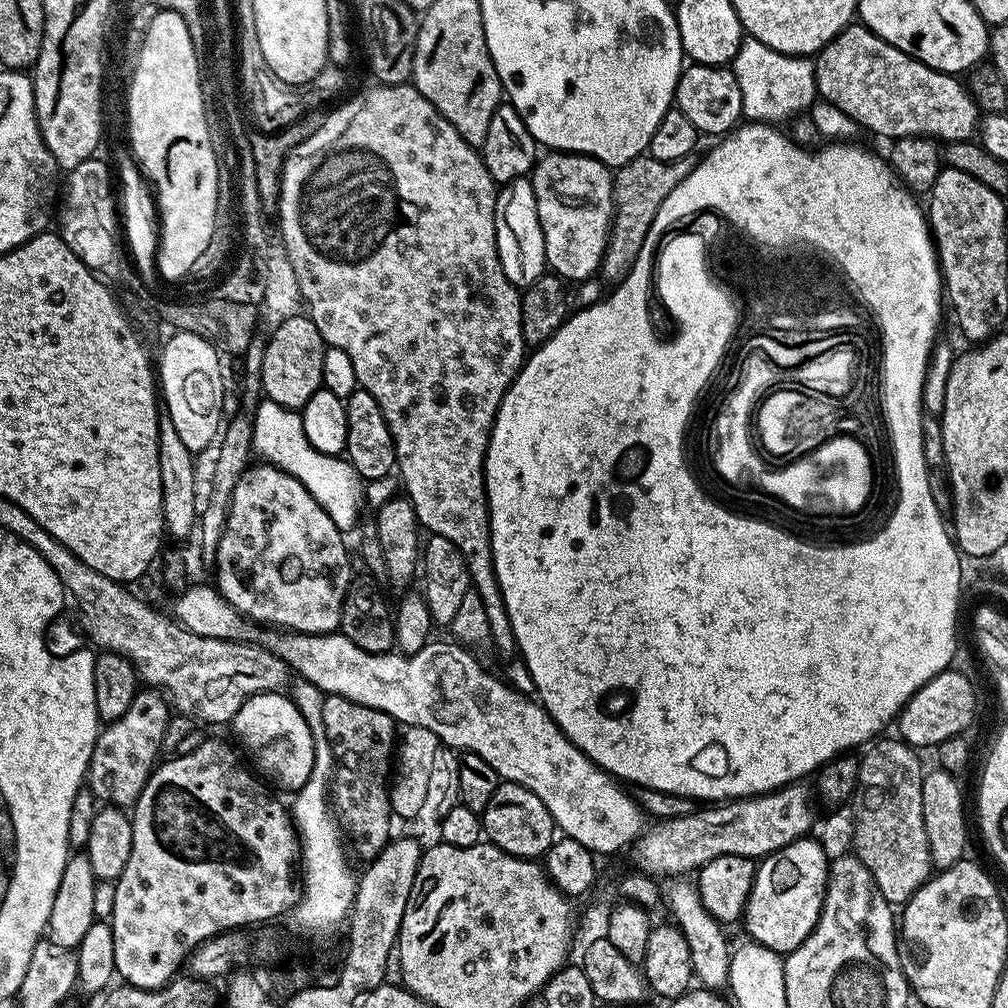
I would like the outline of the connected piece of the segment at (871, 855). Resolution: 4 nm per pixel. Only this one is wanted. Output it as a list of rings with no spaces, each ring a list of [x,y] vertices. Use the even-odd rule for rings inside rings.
[[[899,738],[877,739],[863,749],[860,756],[860,769],[854,793],[853,840],[851,851],[860,859],[862,866],[870,870],[882,898],[893,906],[903,906],[919,890],[924,881],[933,875],[930,846],[927,845],[925,823],[922,820],[922,784],[926,773],[920,765],[917,749]]]

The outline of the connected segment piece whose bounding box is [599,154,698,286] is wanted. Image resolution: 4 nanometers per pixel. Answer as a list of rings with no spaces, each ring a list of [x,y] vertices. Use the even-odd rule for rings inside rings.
[[[641,154],[615,169],[612,178],[612,227],[608,230],[608,241],[599,271],[601,277],[609,280],[609,285],[620,284],[630,270],[634,270],[634,262],[638,262],[638,254],[642,254],[642,242],[646,242],[646,234],[650,234],[650,226],[654,226],[654,218],[662,202],[666,202],[670,190],[674,190],[674,186],[678,186],[678,182],[682,182],[690,170],[694,170],[697,162],[695,155],[678,158],[674,162],[658,162],[658,158]]]

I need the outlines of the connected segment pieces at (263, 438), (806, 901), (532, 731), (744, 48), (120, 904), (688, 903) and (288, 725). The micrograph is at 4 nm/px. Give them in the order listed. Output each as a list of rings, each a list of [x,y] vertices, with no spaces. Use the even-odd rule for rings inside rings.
[[[267,398],[261,399],[252,416],[252,448],[255,455],[256,452],[260,455],[257,457],[298,478],[330,516],[330,520],[338,526],[340,532],[346,534],[353,527],[353,530],[357,527],[364,482],[346,458],[314,450],[314,446],[310,445],[309,439],[305,436],[305,427],[302,426],[299,411],[278,406],[278,402]]]
[[[813,838],[796,840],[790,846],[763,857],[744,907],[742,925],[749,932],[747,935],[779,954],[787,954],[802,946],[824,909],[829,863],[822,846]]]
[[[211,583],[208,584],[196,584],[193,588],[186,589],[176,600],[175,619],[194,634],[202,634],[202,638],[259,644],[261,648],[282,658],[282,662],[286,662],[299,679],[308,680],[325,694],[341,696],[350,702],[377,708],[395,720],[397,725],[425,728],[438,734],[440,741],[453,750],[473,752],[478,754],[478,758],[486,758],[486,762],[494,766],[501,781],[521,784],[526,790],[536,794],[553,816],[555,827],[563,835],[574,838],[574,842],[582,842],[582,846],[586,846],[593,854],[616,852],[624,847],[627,849],[635,844],[636,839],[645,831],[645,809],[637,804],[629,793],[627,796],[609,773],[598,767],[587,754],[578,750],[564,737],[563,730],[552,721],[544,707],[523,692],[516,691],[503,679],[500,678],[500,681],[498,677],[491,676],[484,669],[487,667],[467,647],[456,642],[429,642],[425,648],[418,650],[418,654],[410,657],[395,651],[367,652],[354,646],[354,642],[350,642],[350,638],[346,638],[338,630],[306,634],[261,626],[243,616]]]
[[[746,36],[735,54],[732,69],[742,93],[743,117],[753,123],[789,121],[807,111],[817,99],[816,65],[811,57],[784,55]]]
[[[208,740],[205,744],[197,746],[193,752],[185,756],[173,755],[168,761],[157,763],[148,776],[142,794],[136,799],[131,809],[130,817],[133,828],[133,845],[130,846],[129,861],[125,869],[114,883],[114,908],[110,925],[114,938],[114,966],[115,975],[125,984],[132,984],[135,988],[145,988],[151,992],[164,988],[185,967],[188,956],[200,944],[221,932],[232,929],[243,929],[245,926],[256,926],[259,920],[272,920],[284,911],[295,909],[301,895],[298,887],[298,861],[302,856],[300,838],[296,825],[290,815],[286,804],[275,800],[246,769],[240,765],[240,760],[224,744],[216,740]]]
[[[667,879],[662,886],[664,904],[665,906],[667,904],[674,916],[673,921],[682,930],[683,936],[690,945],[693,975],[703,987],[712,991],[721,991],[729,985],[731,979],[729,966],[732,948],[731,945],[728,946],[723,925],[706,910],[701,900],[699,887],[688,880],[691,879]]]
[[[280,692],[252,696],[230,721],[230,728],[257,768],[282,789],[297,792],[309,780],[316,757],[313,736],[291,697]]]

